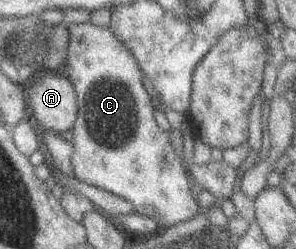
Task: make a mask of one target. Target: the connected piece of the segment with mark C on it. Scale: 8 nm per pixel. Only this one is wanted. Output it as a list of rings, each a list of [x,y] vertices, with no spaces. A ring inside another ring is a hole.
[[[88,21],[67,26],[66,30],[70,48],[66,51],[65,76],[73,86],[77,100],[77,116],[67,136],[72,147],[72,177],[129,202],[134,213],[154,220],[160,229],[197,216],[199,207],[193,183],[183,160],[180,162],[173,153],[168,133],[161,131],[153,119],[153,101],[142,86],[141,72],[133,56],[108,27],[99,27]]]

